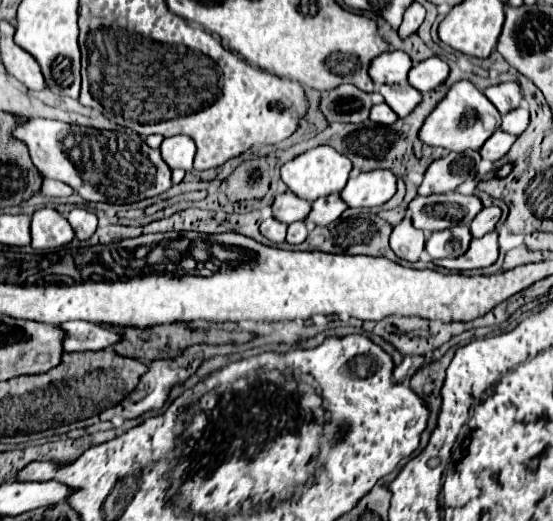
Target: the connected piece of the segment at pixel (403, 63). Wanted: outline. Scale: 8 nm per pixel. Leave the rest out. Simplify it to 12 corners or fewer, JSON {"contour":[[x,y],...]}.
{"contour":[[388,50],[370,62],[378,84],[400,84],[412,68],[406,52]]}

